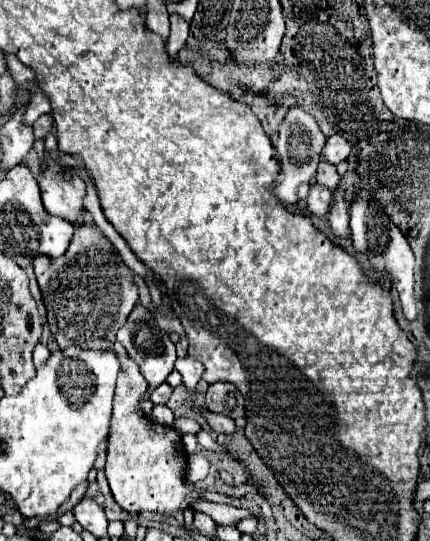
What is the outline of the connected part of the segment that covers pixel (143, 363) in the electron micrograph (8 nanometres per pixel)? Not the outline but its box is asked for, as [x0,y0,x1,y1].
[116,304,176,419]

